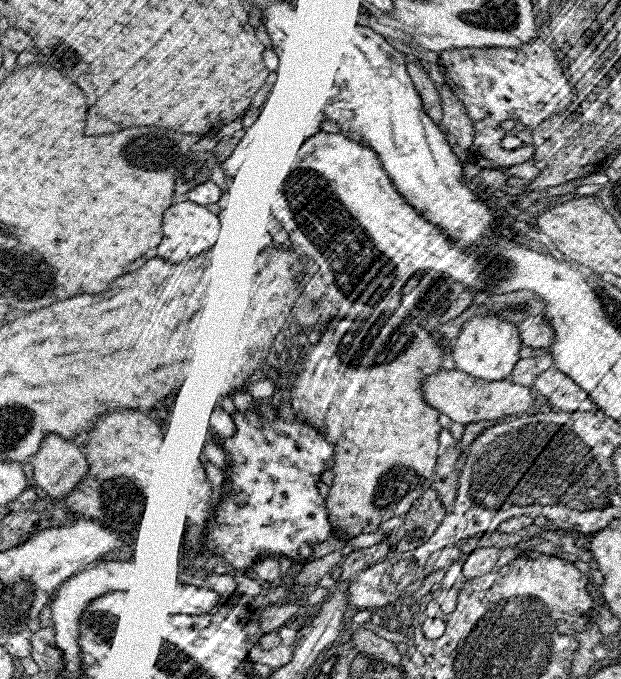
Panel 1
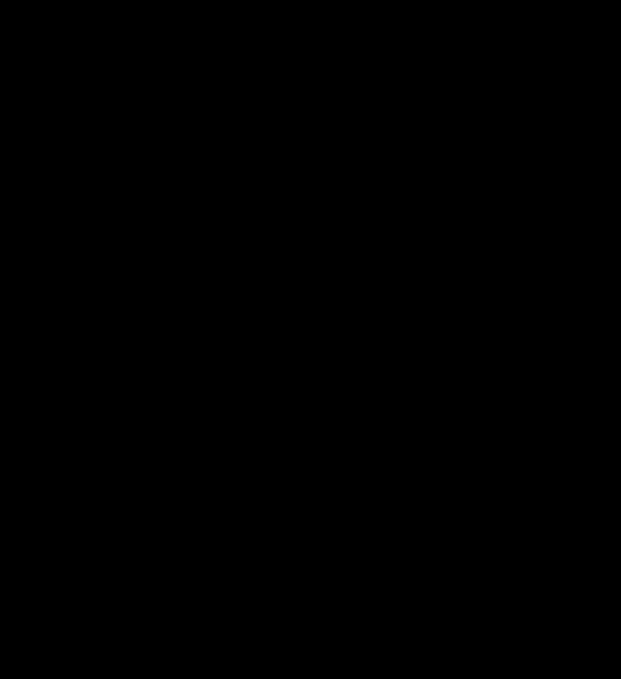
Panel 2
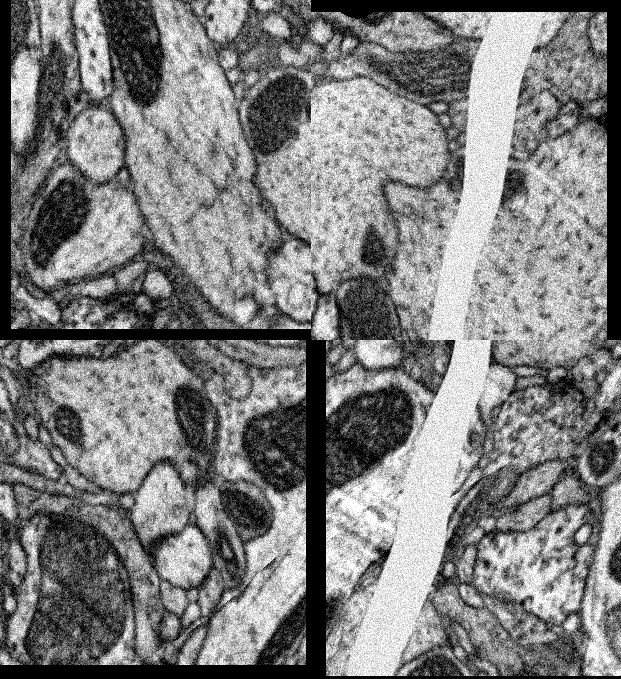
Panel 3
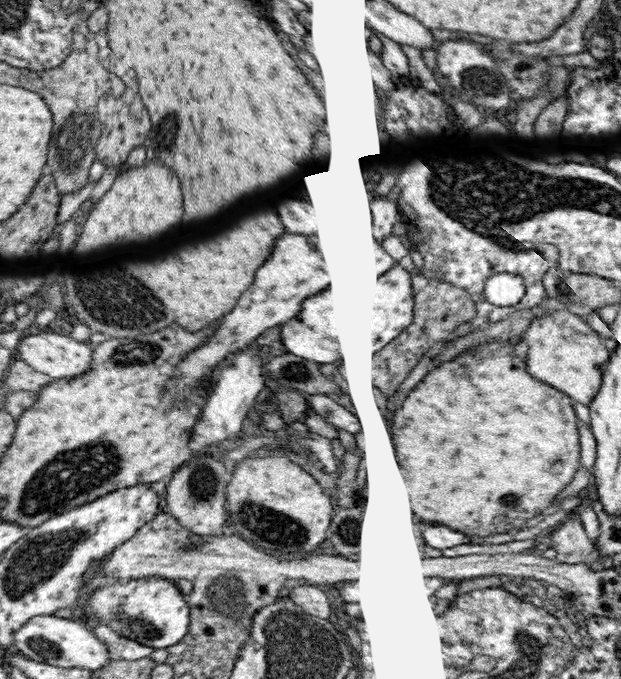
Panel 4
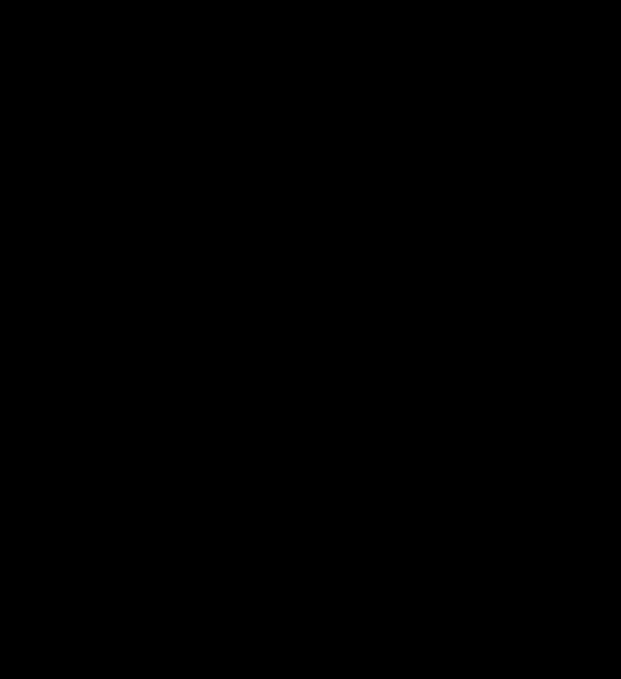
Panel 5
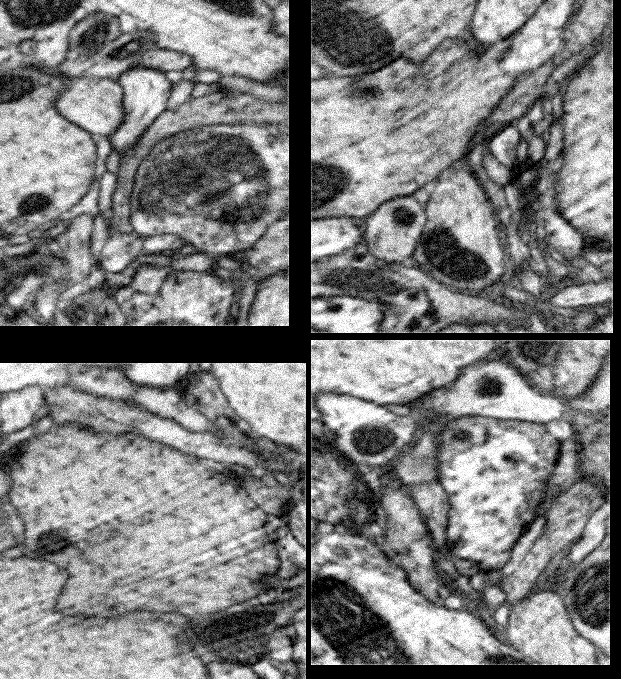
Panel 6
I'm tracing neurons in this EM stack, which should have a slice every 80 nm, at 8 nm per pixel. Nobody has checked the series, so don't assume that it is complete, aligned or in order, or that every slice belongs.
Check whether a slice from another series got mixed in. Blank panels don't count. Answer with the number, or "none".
none

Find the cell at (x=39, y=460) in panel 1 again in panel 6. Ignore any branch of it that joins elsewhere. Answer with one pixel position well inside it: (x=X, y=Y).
(x=393, y=231)

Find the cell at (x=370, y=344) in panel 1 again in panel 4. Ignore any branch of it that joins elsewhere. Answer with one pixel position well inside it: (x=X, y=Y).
(x=482, y=447)

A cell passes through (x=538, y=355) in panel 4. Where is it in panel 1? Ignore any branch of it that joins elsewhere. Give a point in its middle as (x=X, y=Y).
(x=464, y=399)

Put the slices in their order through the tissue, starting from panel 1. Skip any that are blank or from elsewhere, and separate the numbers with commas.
1, 3, 6, 4

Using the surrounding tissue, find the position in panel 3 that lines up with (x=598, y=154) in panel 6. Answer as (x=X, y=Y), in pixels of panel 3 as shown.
(x=100, y=376)

